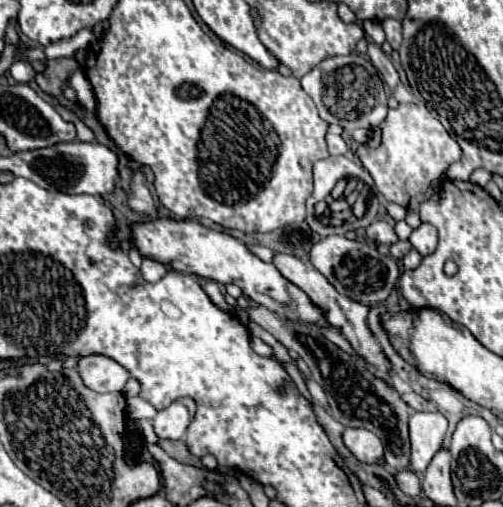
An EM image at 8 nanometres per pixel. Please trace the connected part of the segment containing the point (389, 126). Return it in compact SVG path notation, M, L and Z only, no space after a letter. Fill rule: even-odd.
M411 102L389 108L387 118L365 144L357 146L355 154L387 202L395 202L407 212L417 212L427 190L461 158L461 148L425 104Z

